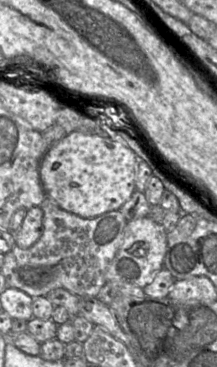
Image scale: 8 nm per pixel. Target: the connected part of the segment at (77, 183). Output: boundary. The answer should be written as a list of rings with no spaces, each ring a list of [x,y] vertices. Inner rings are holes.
[[[75,130],[48,148],[39,165],[39,176],[47,197],[52,198],[65,211],[90,219],[119,210],[130,199],[136,191],[136,162],[137,155],[122,138],[83,134]]]

